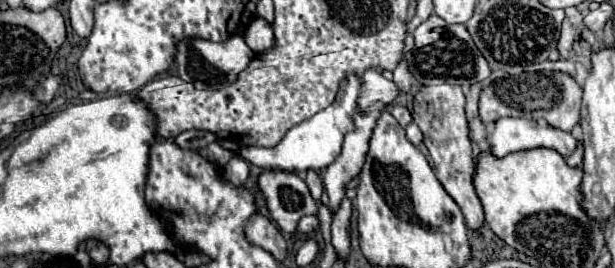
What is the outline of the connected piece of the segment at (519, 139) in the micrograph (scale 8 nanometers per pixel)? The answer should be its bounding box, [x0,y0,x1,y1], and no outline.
[487,118,577,158]

